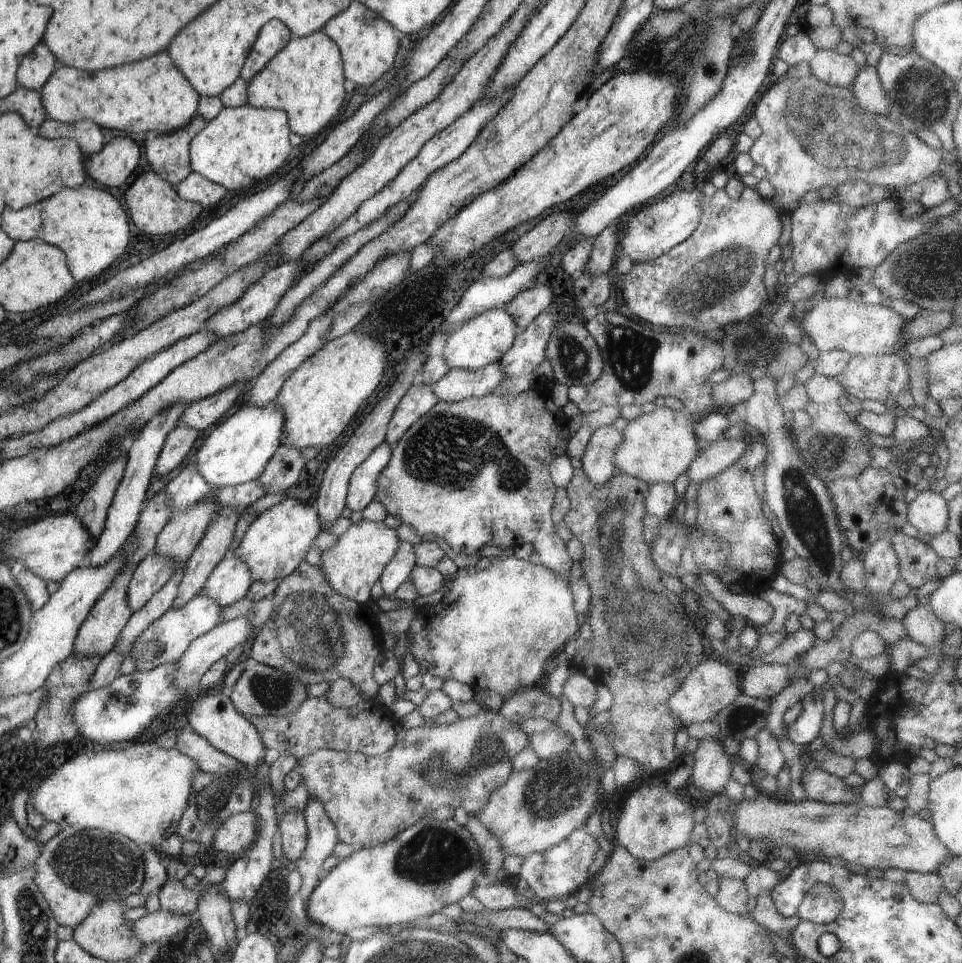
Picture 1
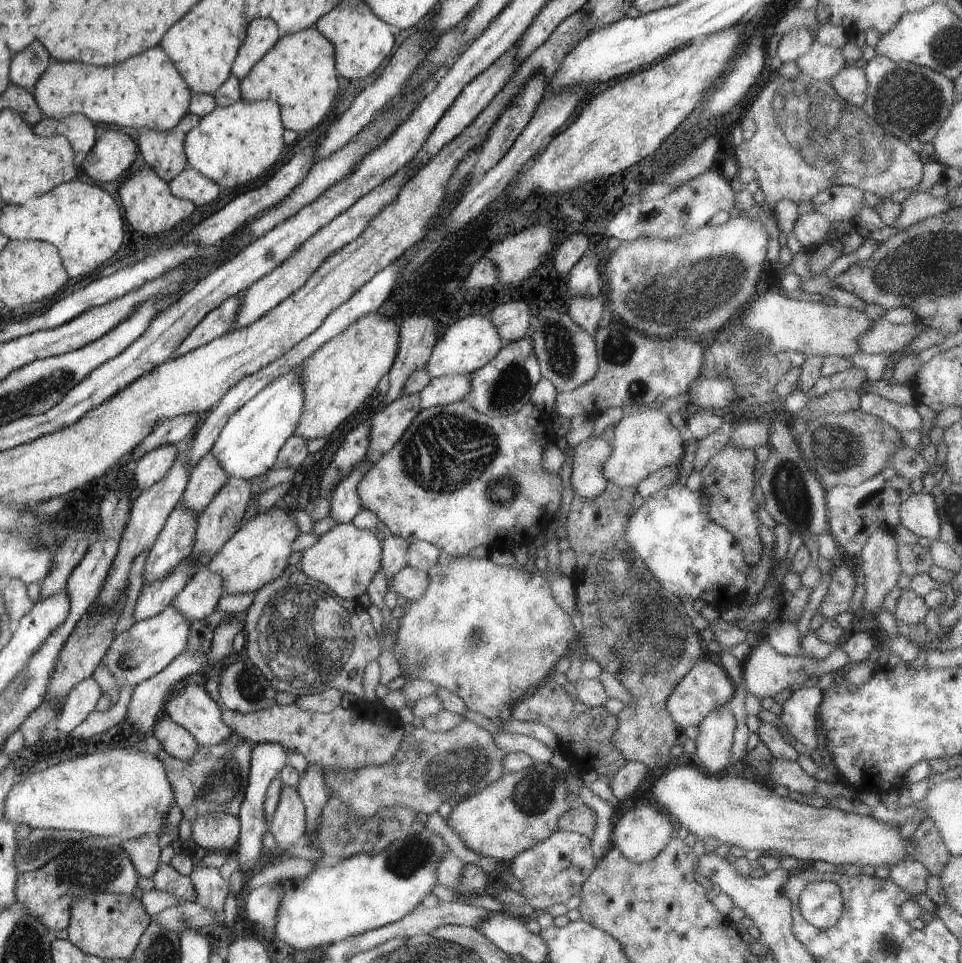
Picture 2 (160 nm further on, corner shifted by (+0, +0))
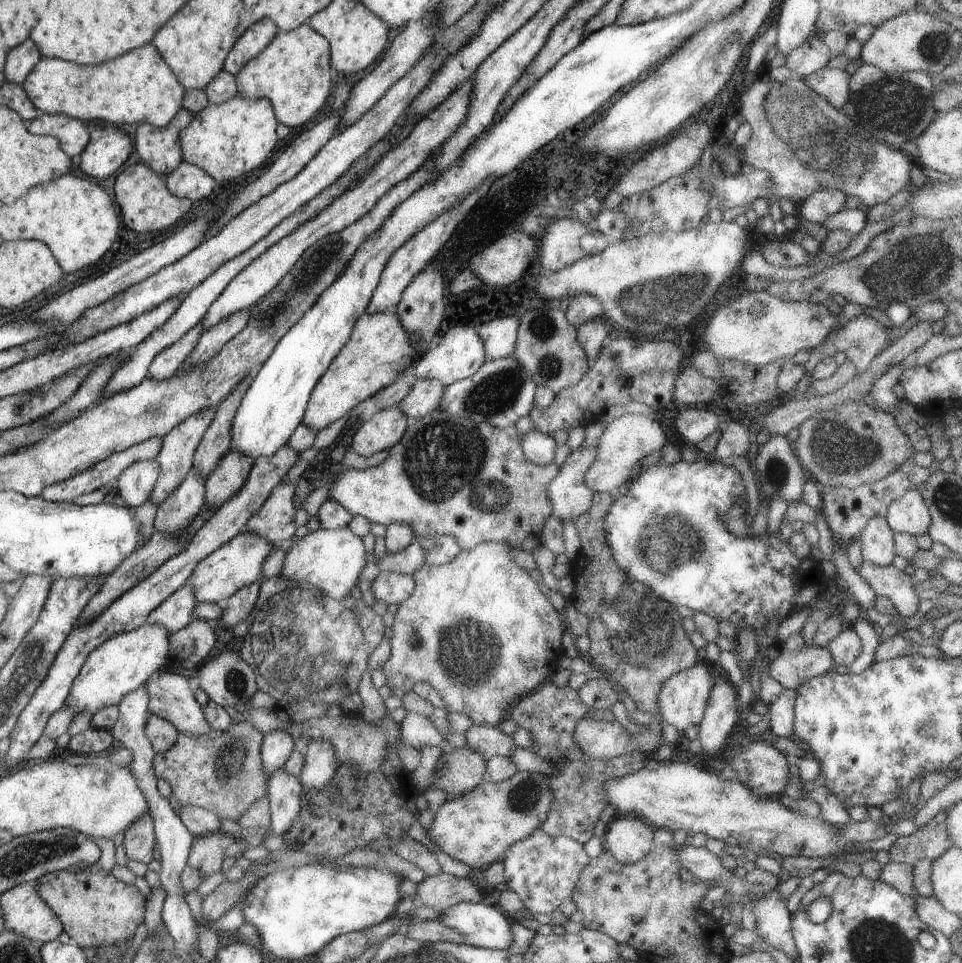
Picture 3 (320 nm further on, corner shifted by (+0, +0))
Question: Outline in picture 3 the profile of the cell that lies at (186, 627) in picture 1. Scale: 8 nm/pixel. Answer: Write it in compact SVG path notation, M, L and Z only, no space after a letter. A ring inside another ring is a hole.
M144 624L128 633L114 636L92 650L74 680L66 704L76 713L96 714L100 708L116 706L128 692L143 686L151 677L163 670L171 654L168 630L158 624Z

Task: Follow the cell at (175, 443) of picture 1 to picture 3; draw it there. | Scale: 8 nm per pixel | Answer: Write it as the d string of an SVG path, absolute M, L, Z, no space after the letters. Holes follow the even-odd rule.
M144 460L128 466L117 478L122 500L134 510L150 498L160 476L158 460Z

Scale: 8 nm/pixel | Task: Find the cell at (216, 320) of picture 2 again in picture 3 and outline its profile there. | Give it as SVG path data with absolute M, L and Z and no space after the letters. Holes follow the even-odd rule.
M200 320L192 330L186 332L177 342L164 348L152 360L148 368L147 378L156 378L156 382L171 378L172 374L175 374L188 358L188 354L192 354L196 350L198 340L200 340L203 332L202 320Z

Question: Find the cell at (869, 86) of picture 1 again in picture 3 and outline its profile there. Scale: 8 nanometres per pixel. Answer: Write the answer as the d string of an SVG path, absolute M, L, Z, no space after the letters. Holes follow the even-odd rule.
M828 66L824 70L818 70L804 77L804 82L816 94L822 94L822 98L826 98L832 106L842 109L848 104L848 98L850 98L850 78L851 75L846 70Z

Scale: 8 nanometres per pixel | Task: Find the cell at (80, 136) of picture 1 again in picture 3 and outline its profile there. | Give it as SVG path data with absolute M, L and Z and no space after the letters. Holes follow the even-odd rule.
M41 113L27 123L32 126L32 135L47 135L56 138L68 155L82 154L90 144L90 134L80 120L62 114Z

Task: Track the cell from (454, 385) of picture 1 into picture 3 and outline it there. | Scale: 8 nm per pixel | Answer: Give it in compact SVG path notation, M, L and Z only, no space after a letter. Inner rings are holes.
M418 379L414 388L408 392L397 406L406 414L406 417L419 418L435 412L443 404L447 396L447 386L436 380Z

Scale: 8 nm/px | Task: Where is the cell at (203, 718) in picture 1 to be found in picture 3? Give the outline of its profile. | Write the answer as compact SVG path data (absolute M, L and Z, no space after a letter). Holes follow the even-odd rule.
M162 670L146 683L146 690L150 694L150 713L163 720L168 720L176 726L178 733L202 736L211 732L211 724L208 723L205 706L202 706L194 696L189 680L176 673Z

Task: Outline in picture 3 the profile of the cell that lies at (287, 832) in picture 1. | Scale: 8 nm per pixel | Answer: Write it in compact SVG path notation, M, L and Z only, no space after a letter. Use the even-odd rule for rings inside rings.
M284 768L276 770L267 780L267 798L270 802L270 834L285 836L294 826L302 806L302 784Z

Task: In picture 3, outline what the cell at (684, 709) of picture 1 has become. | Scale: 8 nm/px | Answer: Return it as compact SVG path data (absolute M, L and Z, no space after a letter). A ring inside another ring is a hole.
M702 660L695 666L684 669L678 674L674 674L672 678L668 678L664 688L660 690L660 700L658 700L662 720L666 724L675 726L680 733L689 727L698 725L704 717L704 710L706 710L710 694L712 694L714 682L716 680L712 677L711 665Z

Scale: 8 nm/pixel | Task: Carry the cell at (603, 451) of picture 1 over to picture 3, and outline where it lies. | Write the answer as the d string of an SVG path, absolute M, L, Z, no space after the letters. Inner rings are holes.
M580 446L570 452L566 462L558 466L559 474L548 484L548 500L552 504L554 518L563 522L574 521L576 516L588 513L592 507L594 492L584 482L588 468L596 460L598 448Z

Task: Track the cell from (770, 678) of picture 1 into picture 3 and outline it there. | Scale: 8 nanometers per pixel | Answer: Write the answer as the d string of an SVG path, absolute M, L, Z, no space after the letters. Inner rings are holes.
M825 645L802 646L796 650L780 648L769 660L770 674L784 689L797 691L805 681L839 669Z

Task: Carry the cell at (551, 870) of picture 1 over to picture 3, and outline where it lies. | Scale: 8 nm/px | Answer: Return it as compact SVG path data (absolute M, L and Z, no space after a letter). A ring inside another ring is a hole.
M538 829L528 838L516 842L514 846L510 846L506 852L505 858L501 861L504 866L504 884L503 887L510 888L522 900L525 909L532 914L551 914L559 908L559 906L567 899L572 898L576 884L580 879L582 870L586 864L591 862L591 857L586 854L584 847L580 842L571 840L564 836L548 836Z

